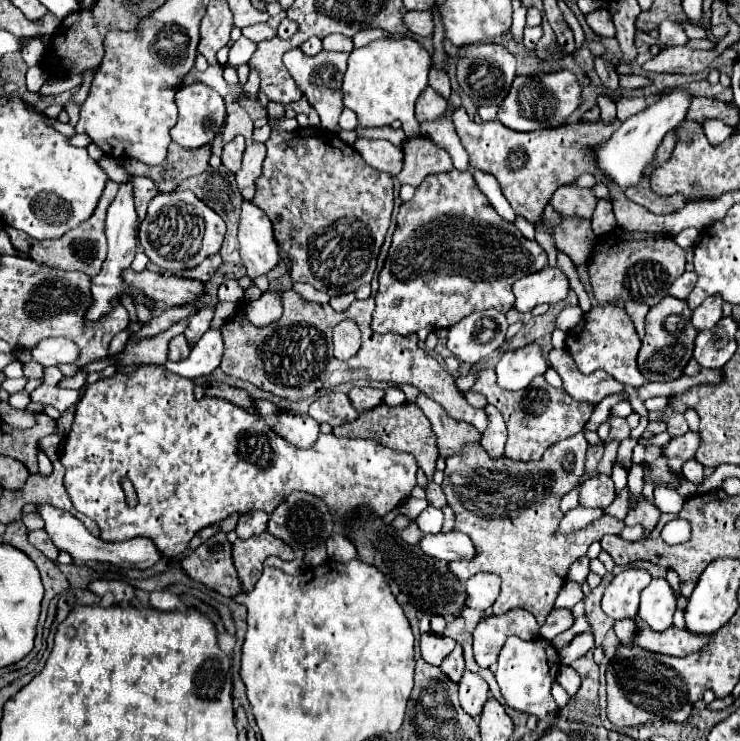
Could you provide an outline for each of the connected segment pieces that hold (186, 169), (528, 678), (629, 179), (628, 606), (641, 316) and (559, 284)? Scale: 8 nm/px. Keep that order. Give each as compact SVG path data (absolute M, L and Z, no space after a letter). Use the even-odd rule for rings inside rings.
M177 143L169 145L169 155L159 165L145 165L135 159L125 159L123 167L131 175L145 175L155 181L159 191L173 191L181 179L187 179L191 175L199 175L209 169L209 157L211 147L201 147L195 151L183 149Z
M509 637L499 653L497 667L495 667L495 679L499 683L505 703L519 713L533 715L537 721L543 721L545 717L555 717L559 707L551 697L551 685L557 679L559 665L561 665L559 653L551 645L551 641L543 637L537 637L531 641Z
M673 87L671 91L663 93L651 107L647 107L645 111L629 117L613 133L613 137L595 151L597 165L611 179L615 179L621 189L637 185L641 181L641 177L643 177L643 169L651 163L651 159L655 155L655 149L659 147L659 143L663 141L663 137L669 131L673 131L675 127L679 127L683 123L683 119L687 117L689 103L691 103L691 95L685 89L681 89L681 87Z
M627 569L613 577L601 599L601 609L611 619L635 619L639 609L639 593L651 583L651 575L643 569Z
M627 301L627 303L625 303L625 309L627 309L631 321L635 323L635 329L637 329L637 333L639 333L639 337L643 337L643 335L645 335L645 331L643 331L643 321L645 321L645 315L647 315L649 307L647 307L645 303Z
M543 267L533 275L525 275L513 285L519 311L531 311L539 303L559 303L569 293L567 275L557 267Z

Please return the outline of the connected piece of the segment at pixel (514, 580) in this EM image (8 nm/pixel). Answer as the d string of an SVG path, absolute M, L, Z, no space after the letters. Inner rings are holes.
M579 433L551 445L539 461L531 463L511 461L507 457L491 459L479 445L463 447L459 455L447 459L441 487L447 505L455 513L455 529L467 533L479 549L479 555L473 561L453 561L449 563L449 569L459 581L467 581L477 571L497 573L503 579L503 585L493 605L493 613L503 615L519 607L531 611L537 623L543 625L565 583L569 565L583 557L593 541L601 541L601 537L609 533L615 535L625 527L623 521L605 515L571 535L557 533L563 517L559 501L577 485L585 471L587 445L583 433ZM569 455L571 471L565 469Z

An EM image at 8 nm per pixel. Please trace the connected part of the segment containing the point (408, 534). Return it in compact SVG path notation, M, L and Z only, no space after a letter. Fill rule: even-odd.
M413 521L413 523L411 523L411 525L401 533L401 539L403 539L403 541L407 541L409 545L417 545L421 537L423 537L423 533L421 533L421 531L419 531L419 527L415 525L415 521Z

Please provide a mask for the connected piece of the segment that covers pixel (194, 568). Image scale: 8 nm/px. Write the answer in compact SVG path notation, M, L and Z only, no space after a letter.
M215 533L199 545L181 561L181 567L193 581L217 591L219 595L233 597L241 593L237 571L231 563L231 543L225 533Z

